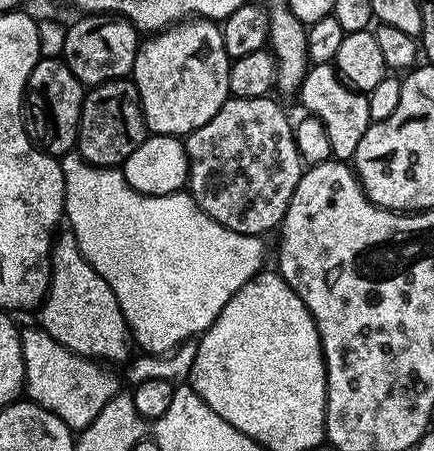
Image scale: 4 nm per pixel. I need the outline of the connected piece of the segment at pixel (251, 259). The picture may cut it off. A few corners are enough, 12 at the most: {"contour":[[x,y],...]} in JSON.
{"contour":[[60,159],[64,221],[134,343],[204,334],[262,273],[188,192]]}

